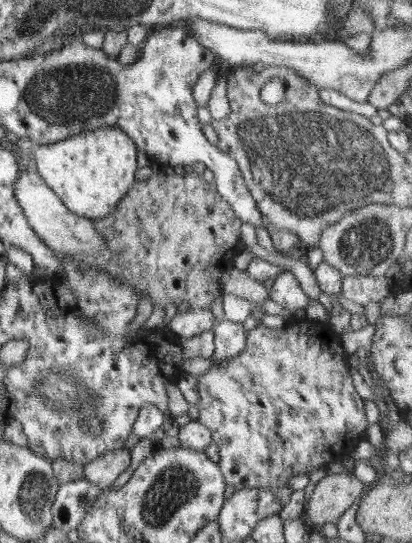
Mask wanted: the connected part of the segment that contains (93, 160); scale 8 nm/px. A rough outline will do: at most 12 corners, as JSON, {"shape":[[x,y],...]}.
{"shape":[[105,126],[33,148],[78,216],[105,217],[136,180],[135,142]]}

